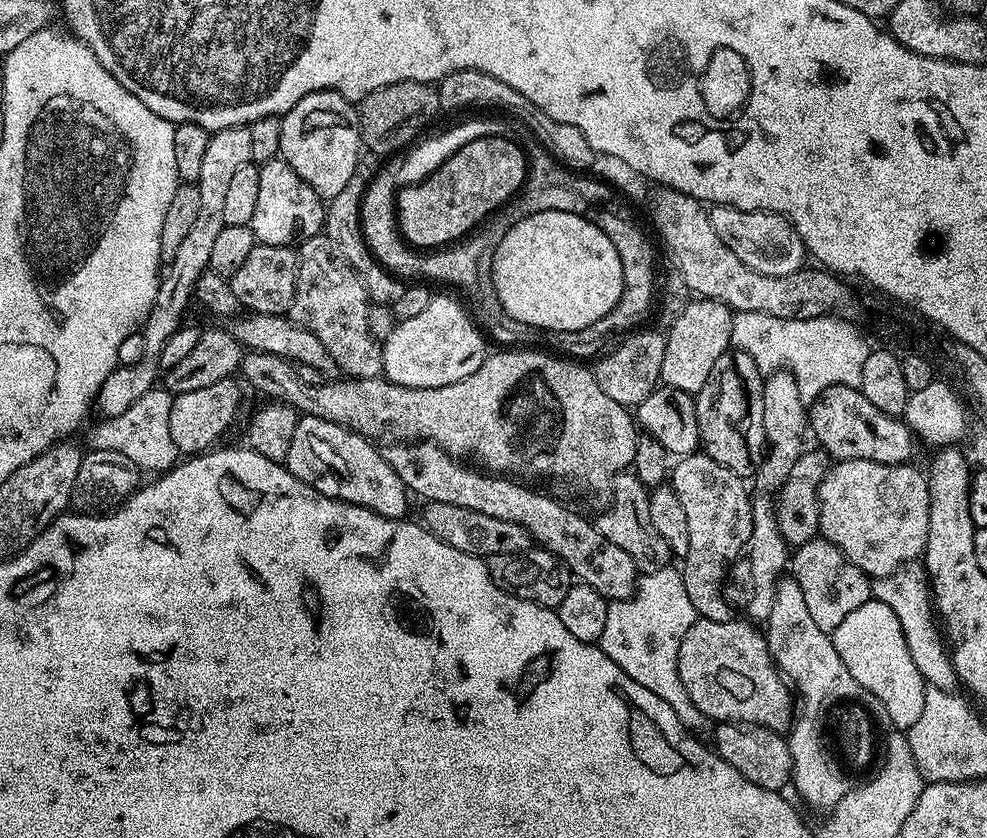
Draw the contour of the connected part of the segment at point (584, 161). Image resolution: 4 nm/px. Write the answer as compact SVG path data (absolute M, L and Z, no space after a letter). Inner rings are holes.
M458 70L445 76L439 81L440 107L445 113L452 112L455 108L505 108L510 117L515 118L523 124L523 127L535 136L541 147L545 149L564 168L568 170L588 170L595 160L598 160L598 153L586 142L586 134L578 130L578 126L569 126L566 122L558 122L550 118L534 102L530 102L514 86L506 86L498 78L494 78L485 72L478 70Z

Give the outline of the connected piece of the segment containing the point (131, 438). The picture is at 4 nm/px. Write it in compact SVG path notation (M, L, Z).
M153 390L142 394L142 398L138 398L138 402L134 402L134 406L130 406L122 414L110 416L99 421L101 424L92 432L91 447L93 449L105 448L106 450L114 450L118 454L126 454L126 458L130 458L130 462L134 462L137 468L145 473L163 474L167 472L178 460L174 440L170 438L170 406L172 405L172 398L173 393L167 390Z

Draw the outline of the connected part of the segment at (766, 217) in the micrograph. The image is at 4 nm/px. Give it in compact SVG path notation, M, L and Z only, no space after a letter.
M712 204L708 208L708 217L710 226L714 226L714 234L718 234L718 238L722 238L750 270L758 270L758 274L767 276L793 276L805 267L804 243L785 216L777 212L740 212L725 204Z

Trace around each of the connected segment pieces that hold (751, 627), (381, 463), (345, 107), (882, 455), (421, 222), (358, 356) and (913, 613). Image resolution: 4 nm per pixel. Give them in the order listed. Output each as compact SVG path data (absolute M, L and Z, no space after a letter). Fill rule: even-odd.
M698 618L686 630L682 646L678 646L678 674L686 694L690 694L690 702L709 721L757 724L783 733L792 722L794 696L768 652L765 633L756 628L759 627L755 623L744 618Z
M301 415L298 426L294 426L294 438L290 438L290 452L286 467L294 478L309 482L320 482L323 476L336 476L334 495L363 508L374 510L374 514L399 520L407 517L410 493L402 478L394 474L390 462L386 462L383 451L375 448L367 436L359 436L341 424L323 420L317 416Z
M311 92L306 98L279 117L281 124L279 159L285 160L321 198L338 194L358 175L358 165L362 157L360 143L360 117L358 108L337 92Z
M835 384L811 401L806 416L810 432L816 435L821 449L833 461L865 460L883 464L907 464L916 452L918 440L903 419L878 410L859 388Z
M487 135L474 139L427 179L399 190L396 217L401 235L418 248L449 245L503 207L523 187L526 173L527 155L511 137Z
M327 235L303 241L298 248L298 278L294 302L286 313L297 328L310 330L330 354L343 375L357 380L375 380L382 372L382 348L368 328L370 301L360 275L348 265Z
M913 562L903 565L891 576L873 579L872 594L875 599L886 602L886 606L890 606L890 610L894 610L894 618L898 618L898 626L902 626L902 634L906 638L910 658L914 658L914 666L918 666L925 685L941 688L946 692L953 691L958 684L956 671L952 669L949 649L946 647L945 641L938 635L938 628L934 623L932 594L928 574L923 567L919 563Z

